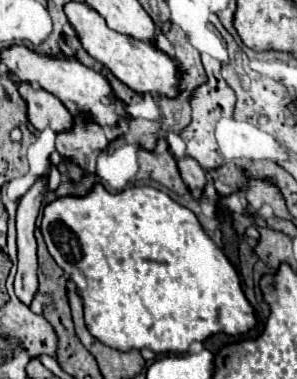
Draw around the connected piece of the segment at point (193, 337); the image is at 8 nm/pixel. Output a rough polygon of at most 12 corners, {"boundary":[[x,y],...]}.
{"boundary":[[157,188],[53,200],[41,232],[121,352],[185,354],[255,310]]}

